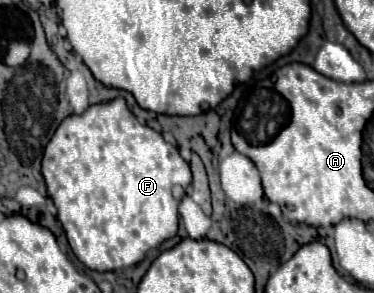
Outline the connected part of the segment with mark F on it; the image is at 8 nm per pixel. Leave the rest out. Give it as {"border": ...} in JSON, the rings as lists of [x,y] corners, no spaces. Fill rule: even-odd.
{"border":[[[124,99],[90,105],[82,115],[66,117],[46,145],[42,175],[74,255],[92,271],[136,265],[152,247],[174,237],[178,231],[178,203],[192,181],[190,165],[178,155],[178,149],[166,143],[158,131],[140,125]]]}

